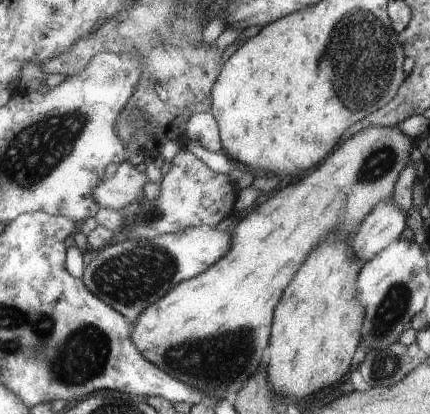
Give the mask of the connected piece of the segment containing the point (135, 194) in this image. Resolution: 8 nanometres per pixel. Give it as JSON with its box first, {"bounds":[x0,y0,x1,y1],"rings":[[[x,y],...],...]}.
{"bounds":[95,159,149,210],"rings":[[[129,159],[118,165],[112,176],[107,176],[95,188],[95,202],[103,208],[121,210],[134,202],[144,200],[143,186],[149,183],[143,169],[137,169]]]}

